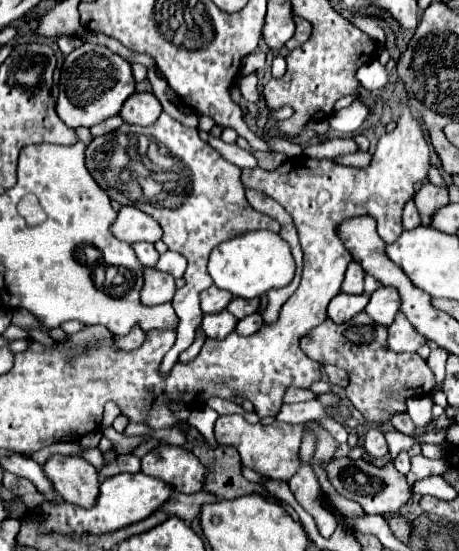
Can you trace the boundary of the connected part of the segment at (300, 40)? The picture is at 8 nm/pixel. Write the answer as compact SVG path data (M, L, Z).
M296 16L296 34L290 38L290 42L286 42L288 50L294 50L298 46L302 46L310 36L312 36L312 24L300 16Z

